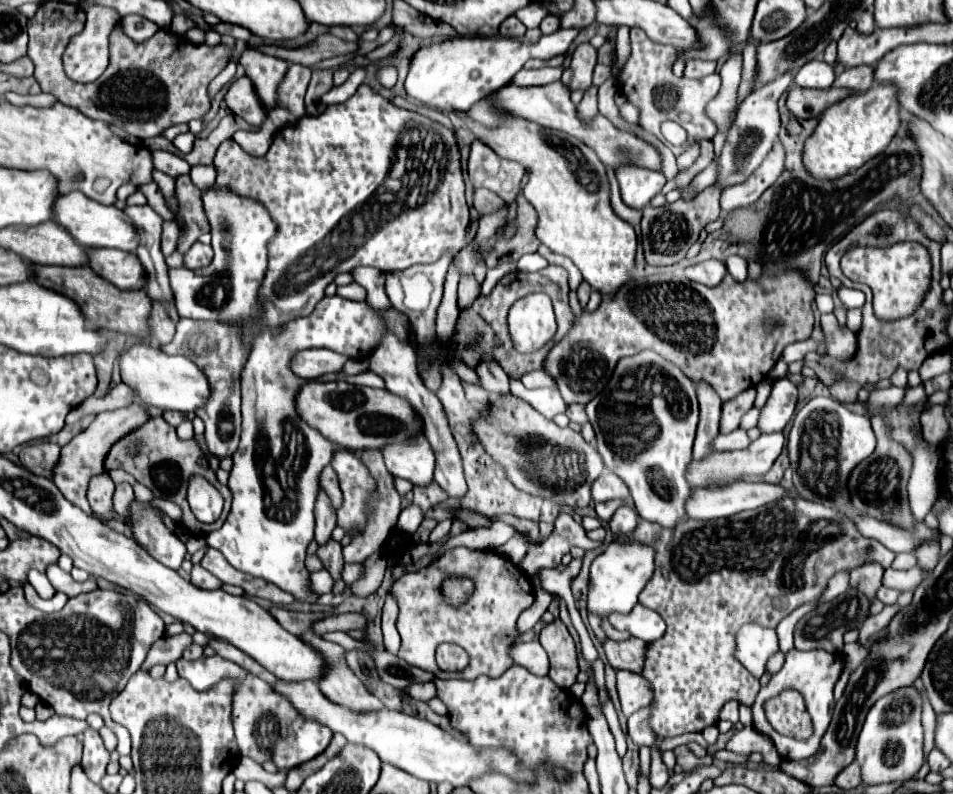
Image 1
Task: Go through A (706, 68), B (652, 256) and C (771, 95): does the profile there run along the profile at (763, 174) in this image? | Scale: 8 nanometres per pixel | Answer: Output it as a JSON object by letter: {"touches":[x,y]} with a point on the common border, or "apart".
{"A":"apart","B":{"touches":[720,204]},"C":{"touches":[754,170]}}

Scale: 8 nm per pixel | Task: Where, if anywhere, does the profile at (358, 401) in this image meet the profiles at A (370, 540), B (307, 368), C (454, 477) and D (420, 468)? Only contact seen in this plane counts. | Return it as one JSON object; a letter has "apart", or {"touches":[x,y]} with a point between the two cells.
{"A":{"touches":[371,448]},"B":{"touches":[311,379]},"C":{"touches":[407,402]},"D":{"touches":[403,442]}}

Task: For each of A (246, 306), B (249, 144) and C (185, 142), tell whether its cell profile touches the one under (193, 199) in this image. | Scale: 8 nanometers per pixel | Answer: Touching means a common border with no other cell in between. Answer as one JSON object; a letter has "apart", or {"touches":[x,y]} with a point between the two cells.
{"A":{"touches":[205,212]},"B":"apart","C":"apart"}

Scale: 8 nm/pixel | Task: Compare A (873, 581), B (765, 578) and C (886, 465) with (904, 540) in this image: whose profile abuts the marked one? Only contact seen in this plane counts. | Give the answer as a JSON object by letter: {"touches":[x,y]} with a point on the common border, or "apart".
{"A":"apart","B":{"touches":[869,536]},"C":{"touches":[882,520]}}

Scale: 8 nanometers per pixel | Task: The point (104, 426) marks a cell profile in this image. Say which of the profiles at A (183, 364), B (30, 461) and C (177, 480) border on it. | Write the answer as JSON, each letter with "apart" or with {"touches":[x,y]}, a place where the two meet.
{"A":{"touches":[141,403]},"B":{"touches":[55,464]},"C":{"touches":[120,440]}}

